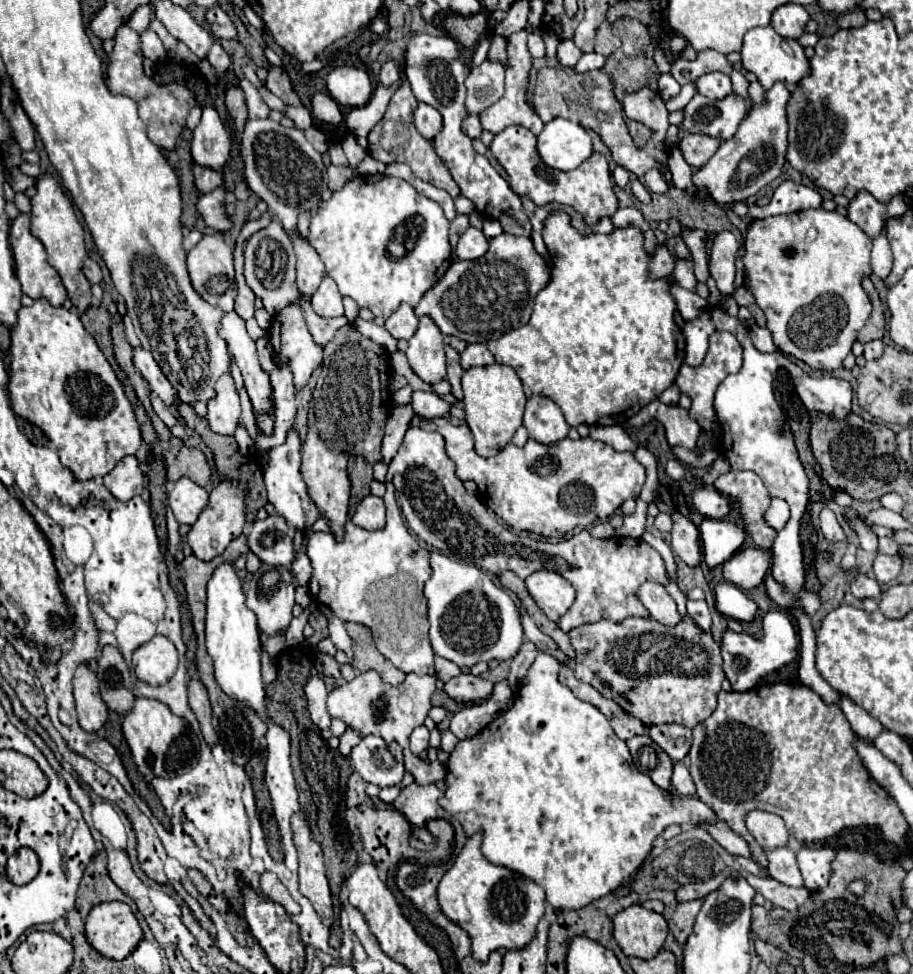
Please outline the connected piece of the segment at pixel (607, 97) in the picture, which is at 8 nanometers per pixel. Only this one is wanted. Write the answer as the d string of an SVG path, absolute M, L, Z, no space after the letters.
M546 66L538 70L534 92L532 92L532 106L544 124L560 116L560 118L580 124L586 130L594 130L602 138L602 142L610 148L612 160L618 166L626 168L628 172L634 172L638 178L642 178L646 170L658 168L658 164L666 164L666 158L668 158L668 148L664 144L666 130L668 130L668 110L664 108L664 102L656 92L654 92L654 102L656 102L656 116L638 116L638 122L642 122L644 126L652 130L648 144L638 148L628 134L628 128L622 118L622 106L614 98L610 80L602 70L578 74L572 68Z

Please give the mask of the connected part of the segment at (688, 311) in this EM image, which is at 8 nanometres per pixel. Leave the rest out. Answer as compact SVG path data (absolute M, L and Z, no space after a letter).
M672 286L670 292L672 292L672 296L678 304L678 310L680 310L680 314L686 322L700 316L700 312L708 306L708 300L704 300L696 292L690 292L690 290L684 290L684 288L678 288L678 286Z

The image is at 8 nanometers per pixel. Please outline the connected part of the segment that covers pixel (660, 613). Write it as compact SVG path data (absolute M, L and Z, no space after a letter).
M646 580L644 584L640 584L640 588L636 590L636 598L650 612L650 618L660 624L674 626L678 620L682 620L682 616L676 610L676 602L666 592L666 588L658 582Z

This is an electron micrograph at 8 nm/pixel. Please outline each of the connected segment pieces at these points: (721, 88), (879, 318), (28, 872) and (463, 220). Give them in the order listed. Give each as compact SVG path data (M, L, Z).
M708 72L700 78L694 80L698 94L708 96L708 98L716 98L720 100L722 96L728 96L732 92L732 84L730 84L730 76L722 74L722 72Z
M864 276L862 286L864 286L866 294L870 296L870 302L872 302L872 314L870 314L868 322L864 324L864 328L858 332L858 342L860 342L860 344L866 344L866 342L870 342L870 340L874 340L874 338L882 338L882 336L884 336L886 320L884 320L884 314L882 314L882 302L880 302L878 292L876 292L874 284L870 282L870 278Z
M20 848L16 850L10 858L8 858L8 864L6 864L6 876L12 884L16 886L22 886L22 884L28 884L30 880L36 878L38 870L36 868L36 854L34 850L30 848Z
M456 216L456 218L450 222L449 242L451 246L452 262L459 260L458 256L455 254L456 242L458 242L458 238L460 238L460 236L466 232L466 228L468 228L468 226L470 226L470 222L468 222L468 216Z

